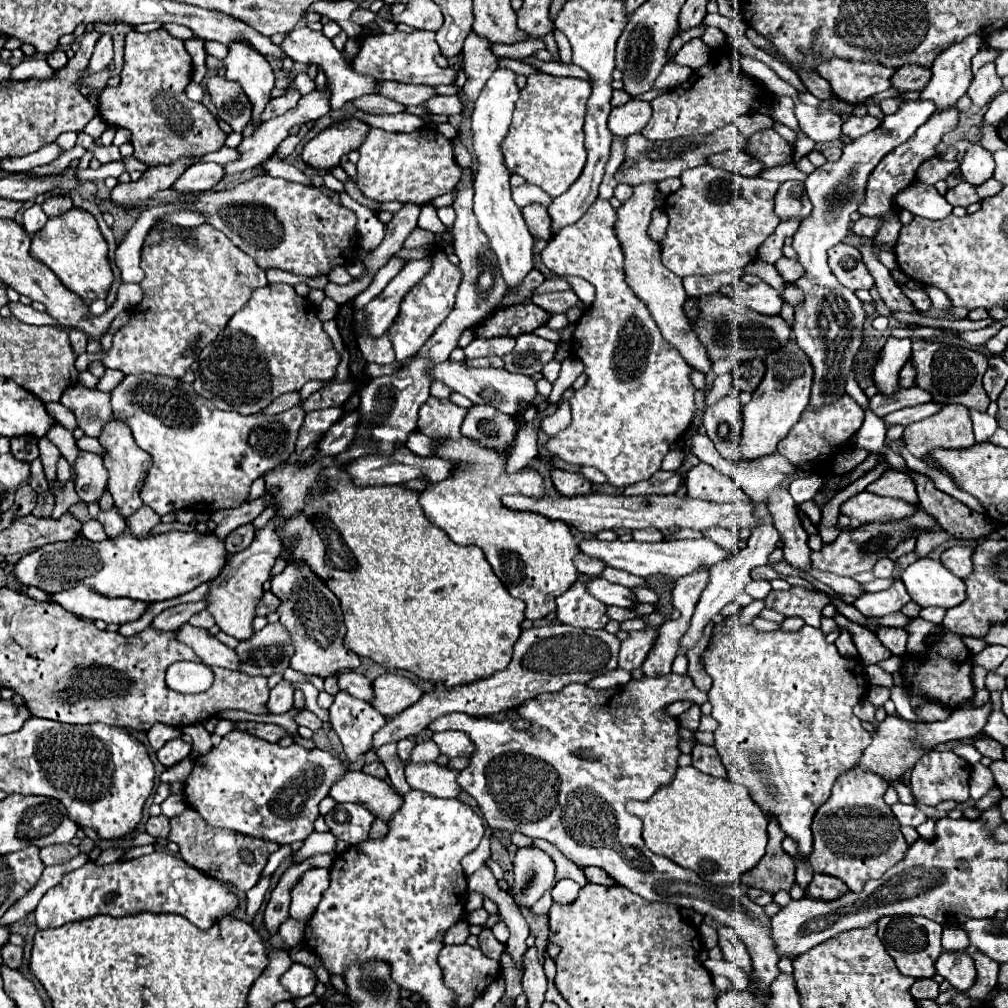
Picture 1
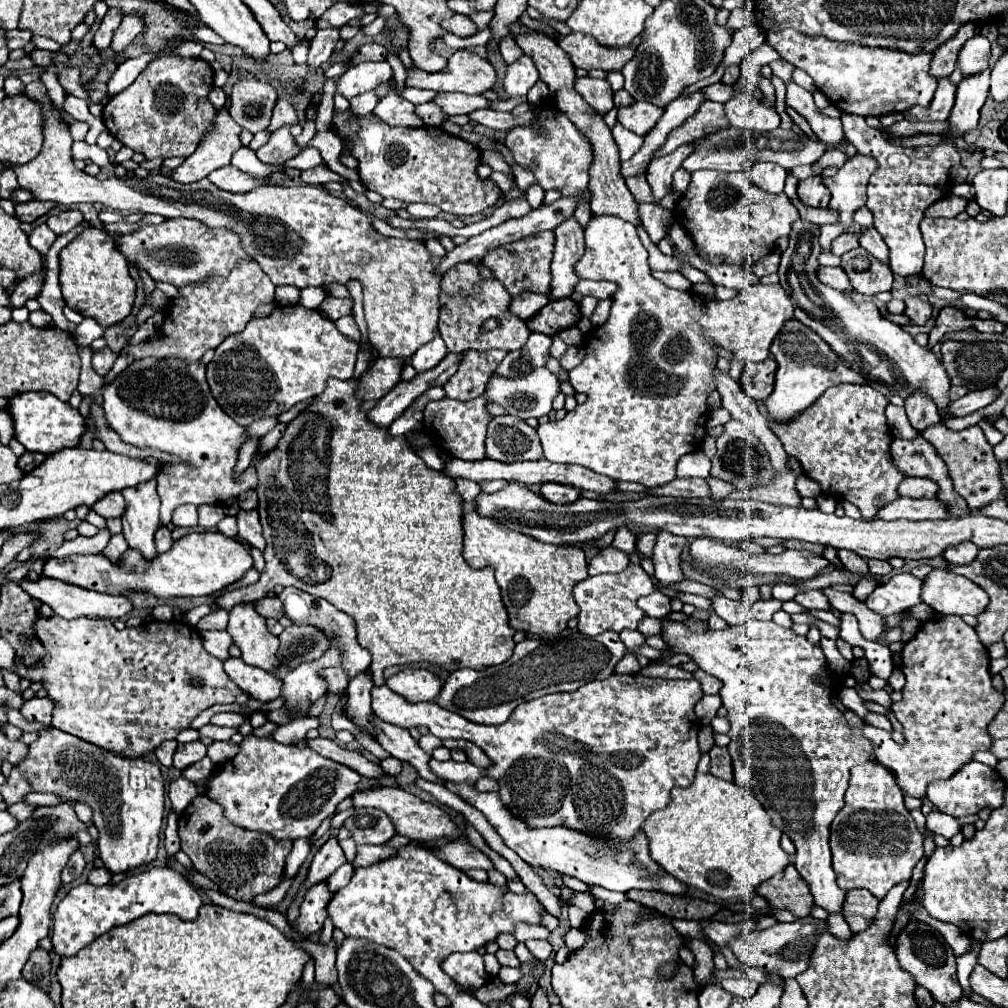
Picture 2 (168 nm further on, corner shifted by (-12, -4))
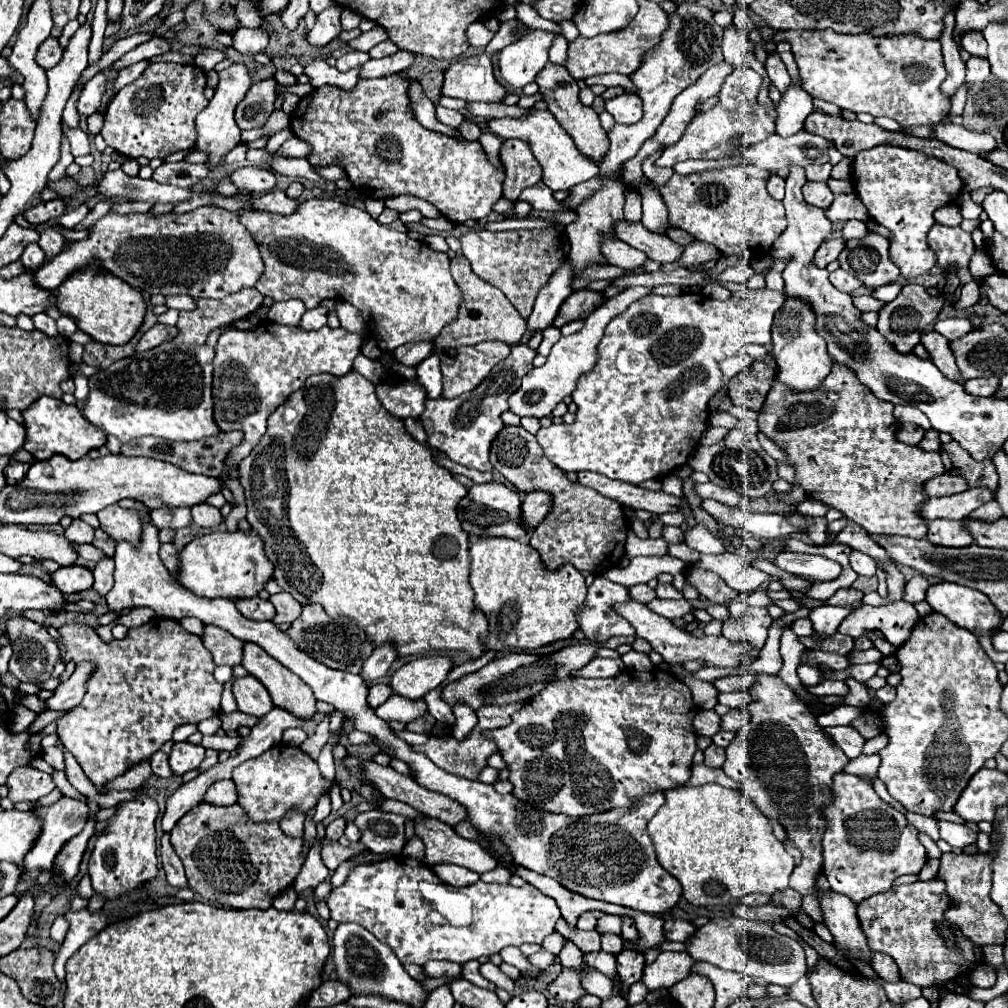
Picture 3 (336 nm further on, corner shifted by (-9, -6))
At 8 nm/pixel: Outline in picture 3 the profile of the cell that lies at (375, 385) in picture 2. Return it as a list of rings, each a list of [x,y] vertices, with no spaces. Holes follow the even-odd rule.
[[[409,343],[405,347],[397,347],[395,353],[395,361],[401,365],[409,365],[415,367],[417,363],[421,363],[429,353],[433,351],[433,343]]]

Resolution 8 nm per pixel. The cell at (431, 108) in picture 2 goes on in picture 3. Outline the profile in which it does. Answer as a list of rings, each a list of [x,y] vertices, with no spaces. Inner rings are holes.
[[[435,107],[435,113],[437,113],[437,119],[441,121],[441,123],[445,123],[445,125],[449,125],[449,127],[453,127],[453,129],[457,129],[463,121],[465,121],[465,117],[459,113],[459,111],[453,111],[453,109],[445,109],[445,107]]]

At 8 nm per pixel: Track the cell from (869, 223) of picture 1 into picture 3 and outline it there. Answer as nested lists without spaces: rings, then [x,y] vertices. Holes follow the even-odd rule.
[[[827,239],[819,249],[817,249],[817,255],[815,255],[815,261],[817,261],[817,267],[827,267],[827,263],[831,261],[837,261],[837,257],[841,255],[841,251],[845,249],[845,239]]]

